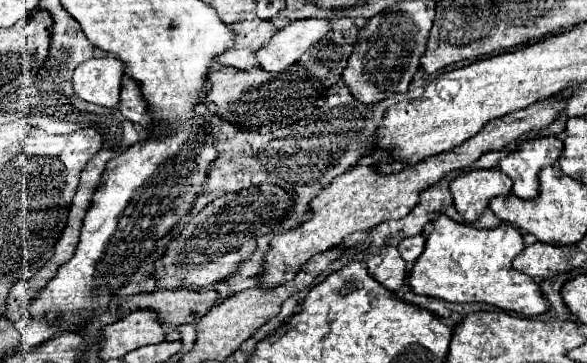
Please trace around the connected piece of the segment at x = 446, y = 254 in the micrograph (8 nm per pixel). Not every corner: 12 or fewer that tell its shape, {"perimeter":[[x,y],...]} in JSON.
{"perimeter":[[440,215],[408,275],[414,293],[490,303],[522,317],[552,309],[512,269],[522,233]]}

